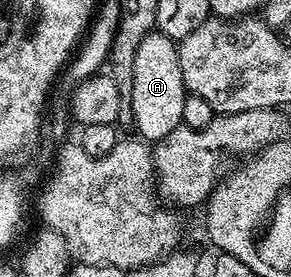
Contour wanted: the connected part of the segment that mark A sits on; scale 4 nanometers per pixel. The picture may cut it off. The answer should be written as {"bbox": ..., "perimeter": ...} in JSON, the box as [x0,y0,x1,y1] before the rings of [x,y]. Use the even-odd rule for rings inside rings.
{"bbox":[132,33,186,141],"perimeter":[[[159,33],[146,34],[134,53],[132,82],[132,119],[141,140],[159,141],[181,126],[186,96],[177,44]]]}

